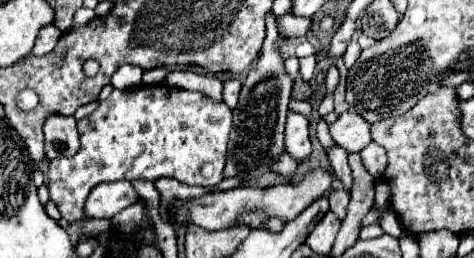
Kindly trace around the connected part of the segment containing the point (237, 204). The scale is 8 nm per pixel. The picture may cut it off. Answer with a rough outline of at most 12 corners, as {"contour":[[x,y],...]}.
{"contour":[[317,168],[301,184],[211,192],[175,204],[179,222],[209,231],[245,212],[291,222],[331,188]]}

